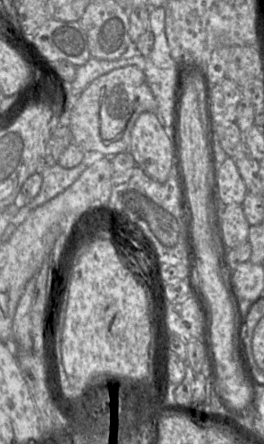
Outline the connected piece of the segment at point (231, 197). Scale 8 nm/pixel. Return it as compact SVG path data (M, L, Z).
M227 157L217 167L217 195L219 205L242 204L248 190L234 161Z

